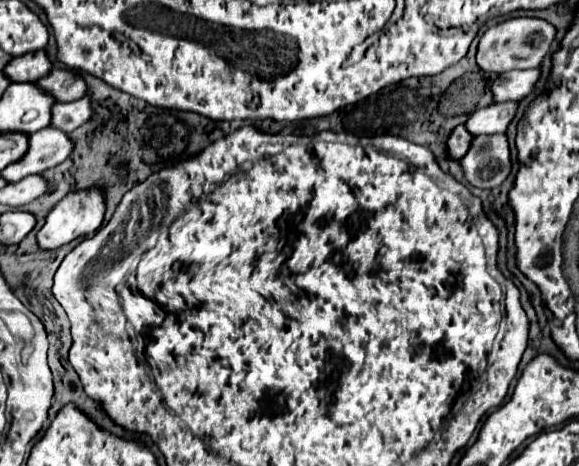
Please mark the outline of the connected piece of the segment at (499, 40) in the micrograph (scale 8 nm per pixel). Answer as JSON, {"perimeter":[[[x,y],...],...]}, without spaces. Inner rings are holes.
{"perimeter":[[[530,17],[506,19],[490,27],[480,37],[476,63],[482,71],[488,71],[488,73],[506,73],[512,69],[536,69],[540,67],[544,55],[550,51],[554,35],[556,35],[556,29],[548,21],[530,19]]]}

